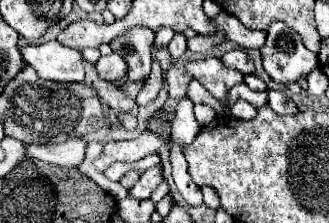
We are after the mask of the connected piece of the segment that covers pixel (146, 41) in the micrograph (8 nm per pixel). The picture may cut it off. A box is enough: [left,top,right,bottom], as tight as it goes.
[110,28,154,87]

